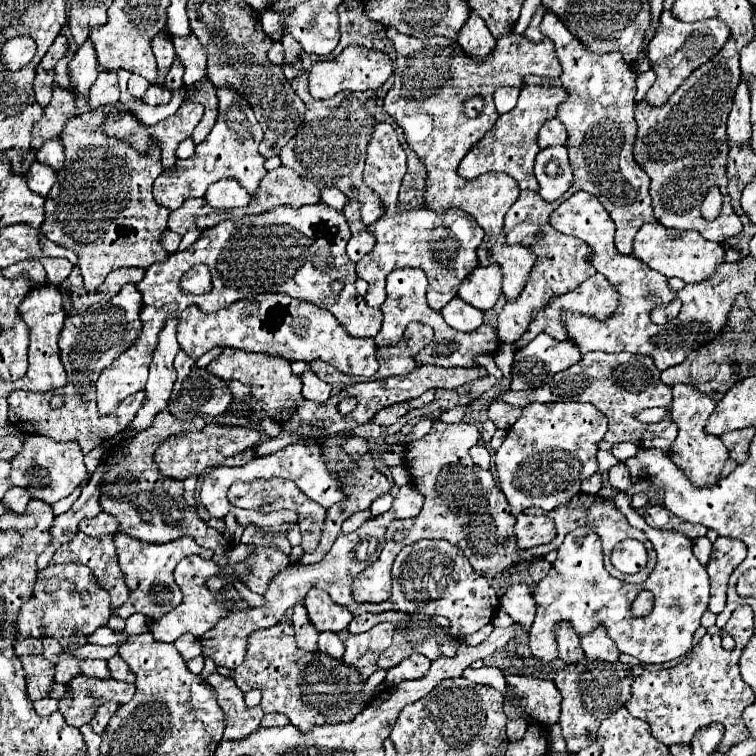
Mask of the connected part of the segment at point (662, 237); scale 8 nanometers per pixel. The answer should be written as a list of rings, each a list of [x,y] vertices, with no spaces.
[[[644,223],[634,237],[634,253],[636,259],[644,261],[650,269],[666,275],[680,277],[686,283],[708,281],[716,275],[718,265],[724,263],[724,249],[720,243],[706,241],[698,231],[684,231],[680,235],[672,235],[672,229],[660,223]]]

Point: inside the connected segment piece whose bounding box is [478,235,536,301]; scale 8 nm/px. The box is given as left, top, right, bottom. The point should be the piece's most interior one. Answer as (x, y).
(516, 261)

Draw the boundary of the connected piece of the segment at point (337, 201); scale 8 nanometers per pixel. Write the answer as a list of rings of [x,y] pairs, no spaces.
[[[328,187],[328,189],[322,191],[322,201],[324,201],[326,205],[330,205],[330,207],[336,207],[336,209],[342,213],[348,199],[346,199],[346,195],[344,195],[342,191],[338,191],[336,187]]]

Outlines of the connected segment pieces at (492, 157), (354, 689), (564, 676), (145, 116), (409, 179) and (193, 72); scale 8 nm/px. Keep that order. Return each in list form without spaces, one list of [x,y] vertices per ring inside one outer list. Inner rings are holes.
[[[542,85],[522,87],[516,107],[500,115],[494,127],[466,153],[466,157],[458,165],[458,175],[464,179],[474,179],[488,171],[504,171],[512,179],[516,179],[520,189],[538,191],[538,181],[532,171],[534,159],[540,151],[540,147],[536,145],[536,133],[540,125],[544,125],[544,121],[556,117],[556,107],[564,101],[564,97],[566,97],[564,89],[556,87],[542,87]]]
[[[284,621],[274,627],[260,629],[252,633],[252,637],[248,637],[246,659],[240,667],[234,669],[232,679],[244,693],[250,689],[260,689],[262,691],[260,705],[266,709],[266,713],[284,713],[290,719],[290,723],[304,733],[312,731],[318,725],[336,725],[336,723],[352,721],[368,705],[368,699],[364,699],[364,693],[362,693],[366,679],[360,675],[360,669],[356,669],[354,665],[344,665],[342,659],[328,657],[326,653],[300,649],[296,645],[292,625]]]
[[[578,661],[566,665],[562,671],[556,671],[554,683],[562,693],[562,711],[560,727],[566,739],[566,749],[578,753],[578,749],[588,747],[596,739],[596,731],[608,713],[618,711],[630,699],[630,685],[642,673],[642,665],[624,665],[616,663],[588,663]]]
[[[174,91],[170,103],[166,103],[166,105],[148,105],[142,99],[132,97],[130,93],[122,93],[120,95],[120,103],[126,105],[132,111],[132,115],[138,121],[142,121],[144,125],[154,125],[154,123],[162,121],[164,117],[176,113],[176,109],[182,105],[182,101],[184,101],[184,93],[182,91]]]
[[[402,143],[406,153],[408,153],[408,161],[410,161],[410,173],[404,175],[402,179],[402,189],[400,189],[400,203],[408,209],[416,209],[424,205],[424,165],[420,165],[416,153],[410,151],[410,147],[406,143]]]
[[[194,35],[190,37],[174,37],[176,57],[180,57],[184,65],[184,85],[190,87],[206,75],[206,53]]]

